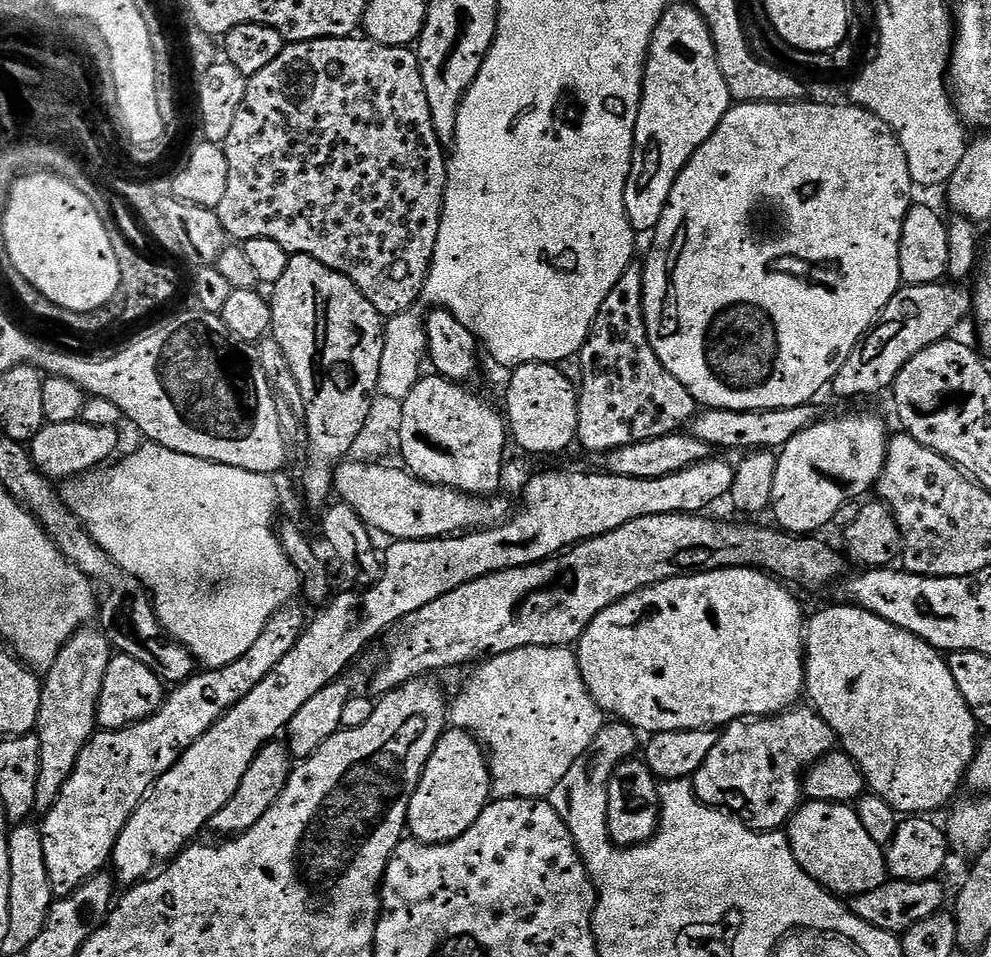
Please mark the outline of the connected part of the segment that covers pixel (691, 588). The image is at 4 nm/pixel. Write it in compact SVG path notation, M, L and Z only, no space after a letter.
M727 568L713 572L695 572L693 576L679 576L661 584L644 588L641 592L630 594L614 606L602 610L594 622L590 622L587 630L581 634L578 647L575 649L576 661L580 663L582 678L590 690L596 705L609 717L617 721L631 724L633 729L640 728L647 734L657 732L681 732L682 730L698 730L710 728L723 729L735 720L747 720L761 716L777 716L786 712L797 703L799 696L806 692L804 682L804 638L806 635L806 615L800 604L791 596L787 587L782 586L776 577L767 572L759 572L756 568Z

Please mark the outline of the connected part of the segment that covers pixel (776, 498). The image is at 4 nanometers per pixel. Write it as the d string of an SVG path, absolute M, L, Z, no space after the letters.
M848 414L846 416L840 416L837 418L837 420L827 420L827 418L821 418L816 421L816 423L810 425L806 430L802 430L798 434L794 434L794 438L790 438L790 442L786 442L786 446L782 449L779 449L778 455L776 457L776 469L774 470L774 486L772 487L772 502L770 505L770 516L773 516L775 523L779 525L783 531L790 532L793 534L816 534L819 533L819 528L828 528L829 525L832 523L832 519L834 518L834 514L838 514L839 508L842 506L846 506L847 504L859 501L861 498L864 497L859 497L859 496L864 496L867 494L867 492L871 493L873 491L873 488L875 487L876 484L876 479L877 477L880 476L881 474L881 466L885 462L885 454L887 452L887 442L890 438L890 431L888 432L888 428L886 425L883 424L882 421L879 420L878 417L876 416L870 416L868 414Z

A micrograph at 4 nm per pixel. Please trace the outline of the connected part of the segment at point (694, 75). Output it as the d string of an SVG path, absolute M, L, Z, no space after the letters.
M669 3L648 47L638 122L634 126L632 165L624 201L635 232L655 233L674 182L692 155L714 134L733 104L726 78L722 78L718 66L708 23L691 3Z

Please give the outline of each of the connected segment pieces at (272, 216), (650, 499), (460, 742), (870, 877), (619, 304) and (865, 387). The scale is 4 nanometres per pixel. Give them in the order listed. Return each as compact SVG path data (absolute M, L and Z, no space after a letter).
M351 35L285 43L282 54L278 54L270 66L248 77L246 94L242 98L242 106L238 106L234 127L222 145L228 167L226 194L222 194L222 202L215 209L224 227L225 237L232 239L233 236L236 242L270 238L270 242L278 242L278 246L290 254L314 258L322 262L322 266L350 278L350 282L362 290L370 306L374 306L381 317L391 318L415 309L416 299L419 301L424 291L428 268L432 265L434 242L438 242L438 226L444 209L444 187L448 181L448 162L445 145L438 138L430 118L430 102L426 102L426 86L422 86L419 55L411 47L395 48L382 46L367 38L356 39L355 35Z
M713 458L703 460L686 470L678 470L674 474L666 474L666 478L622 478L612 472L540 472L532 476L524 484L524 505L513 511L508 519L495 528L482 528L467 534L445 536L438 540L394 540L382 552L382 571L374 582L367 585L365 592L340 592L329 599L319 609L316 617L311 617L306 631L300 641L228 712L225 712L217 724L210 726L190 750L178 758L178 762L152 787L144 801L134 810L134 814L126 822L122 834L112 851L111 867L116 867L114 876L124 886L131 886L149 879L153 875L152 867L156 860L171 861L173 857L184 851L197 839L203 828L209 827L210 821L230 798L234 798L234 790L238 790L238 782L242 782L242 774L250 766L250 762L265 744L275 741L276 736L287 729L288 724L322 690L333 680L345 675L348 663L371 642L380 636L391 624L399 625L408 616L413 616L422 606L430 606L434 598L442 598L442 594L450 594L458 590L458 586L466 586L466 582L474 582L483 576L489 576L502 570L521 568L531 564L540 564L551 556L559 556L561 552L576 547L583 540L593 540L596 536L610 534L610 530L618 530L618 526L626 526L626 522L634 522L634 518L650 518L662 514L700 514L711 504L727 497L732 491L735 467L724 460Z
M449 727L440 735L426 766L420 775L418 786L410 798L408 807L407 831L411 839L421 840L424 844L445 844L470 830L490 802L492 796L492 773L488 770L486 753L479 740L470 732Z
M808 800L789 816L786 835L798 866L837 897L851 898L866 894L866 890L878 890L889 879L881 845L866 834L855 807Z
M634 262L622 274L622 278L618 278L614 282L614 286L608 289L606 294L606 302L600 304L598 314L592 323L590 334L584 338L583 347L578 352L578 357L582 366L582 374L584 381L578 387L578 395L580 398L580 409L578 410L578 430L576 431L576 439L579 447L584 447L588 452L600 452L599 454L607 454L614 448L621 448L622 446L630 446L638 442L646 442L654 438L662 438L669 436L672 432L679 432L691 421L692 417L698 411L696 399L692 397L686 390L686 386L682 386L682 382L678 382L678 378L674 378L662 366L662 362L658 358L658 354L654 354L654 346L650 346L650 338L646 330L646 318L644 317L644 270L639 263Z
M952 282L902 286L894 294L894 298L890 298L890 302L881 312L875 327L857 344L855 350L850 354L850 358L842 366L842 370L838 370L838 374L830 385L830 392L836 396L841 396L844 400L852 400L855 396L876 396L879 392L887 393L898 378L902 366L906 366L906 362L910 362L910 358L914 358L914 354L926 350L931 344L936 344L939 340L949 339L955 333L952 331L967 316L969 319L972 311L972 292L969 289L964 289L964 286L957 286Z

